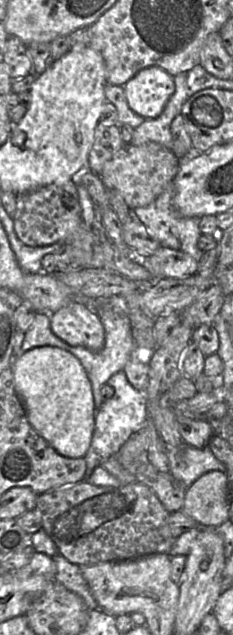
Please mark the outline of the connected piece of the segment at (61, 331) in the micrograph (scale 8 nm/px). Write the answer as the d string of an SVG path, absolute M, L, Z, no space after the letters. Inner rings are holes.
M72 302L50 316L52 332L73 347L99 351L105 343L105 329L91 306Z

